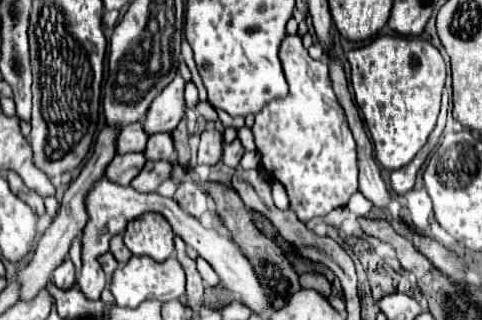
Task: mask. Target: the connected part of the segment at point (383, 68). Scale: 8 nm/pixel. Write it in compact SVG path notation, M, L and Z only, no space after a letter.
M379 36L347 54L355 100L365 116L377 162L387 170L407 166L435 128L445 84L445 62L439 50L419 38Z

